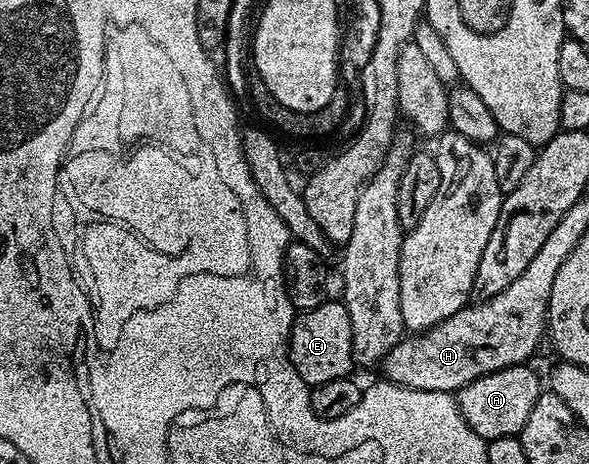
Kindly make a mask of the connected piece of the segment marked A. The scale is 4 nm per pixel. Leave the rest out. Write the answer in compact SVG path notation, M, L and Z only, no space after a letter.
M530 365L510 366L492 374L482 374L477 380L465 384L457 392L457 403L461 416L477 432L477 436L486 438L513 438L525 428L533 404L537 404L541 387L539 378L531 371Z

